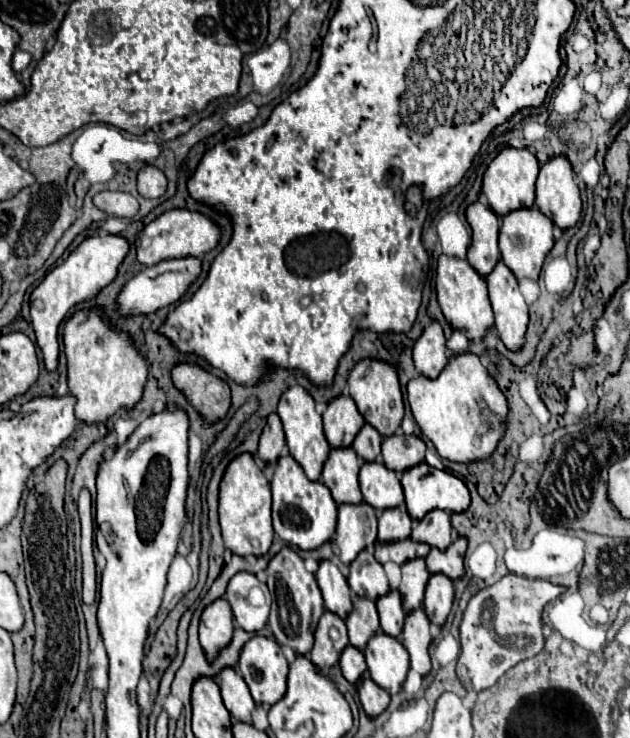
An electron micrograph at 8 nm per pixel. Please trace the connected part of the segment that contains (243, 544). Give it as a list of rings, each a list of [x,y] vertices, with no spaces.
[[[239,455],[229,463],[225,477],[221,481],[219,493],[219,519],[225,547],[239,557],[261,557],[269,551],[273,543],[273,525],[271,525],[271,489],[263,475],[261,465],[253,455]]]

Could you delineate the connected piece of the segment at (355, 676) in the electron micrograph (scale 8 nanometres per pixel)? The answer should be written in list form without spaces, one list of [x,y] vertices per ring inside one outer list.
[[[345,647],[341,659],[339,659],[339,667],[341,667],[341,673],[343,677],[351,683],[351,685],[357,685],[359,679],[365,675],[367,671],[367,663],[363,659],[363,653],[355,647]]]

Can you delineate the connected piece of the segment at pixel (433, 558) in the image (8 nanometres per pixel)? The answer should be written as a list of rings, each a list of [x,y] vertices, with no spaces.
[[[459,537],[453,545],[447,547],[447,551],[439,551],[437,547],[433,547],[425,559],[427,569],[431,575],[435,573],[443,573],[447,575],[451,581],[457,581],[465,575],[465,565],[463,565],[463,557],[465,557],[465,549],[467,549],[467,541],[463,537]]]

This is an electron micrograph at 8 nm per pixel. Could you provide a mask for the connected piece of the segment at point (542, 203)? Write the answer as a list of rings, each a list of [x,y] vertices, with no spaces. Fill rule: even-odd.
[[[553,157],[537,177],[537,209],[559,229],[573,227],[581,217],[581,197],[575,173],[565,157]]]

